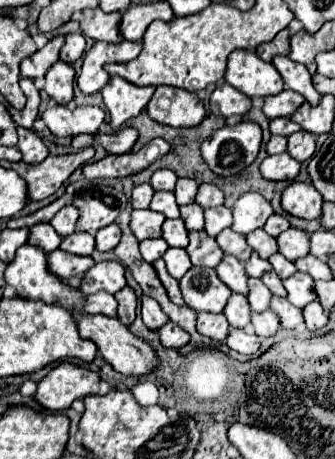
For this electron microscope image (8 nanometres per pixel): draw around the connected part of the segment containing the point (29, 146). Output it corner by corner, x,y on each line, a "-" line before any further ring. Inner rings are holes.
18,127
18,149
22,151
24,163
40,163
48,157
48,149
32,129

